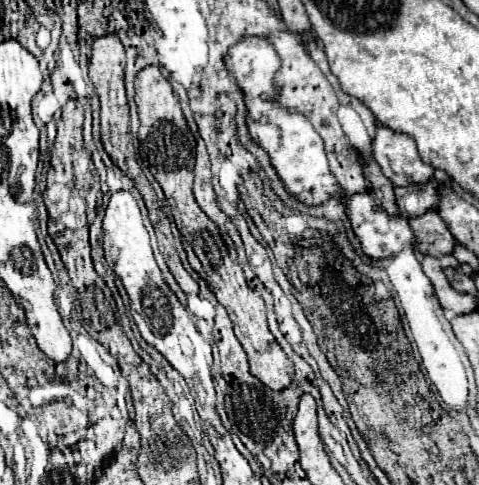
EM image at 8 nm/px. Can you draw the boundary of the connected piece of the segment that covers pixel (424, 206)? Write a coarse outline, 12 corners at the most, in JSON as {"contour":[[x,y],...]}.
{"contour":[[437,180],[395,188],[405,218],[439,208]]}

